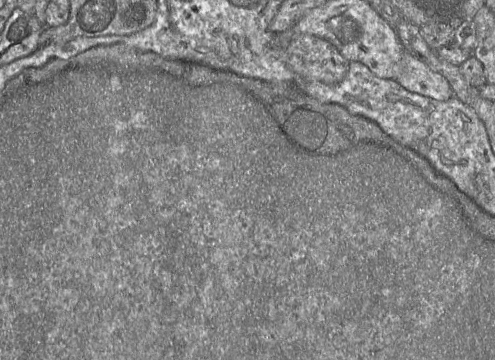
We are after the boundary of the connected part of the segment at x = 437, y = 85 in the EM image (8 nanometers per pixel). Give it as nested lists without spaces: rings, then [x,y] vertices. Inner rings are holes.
[[[407,51],[403,52],[402,73],[396,81],[411,92],[438,101],[447,101],[454,96],[449,82],[442,74]]]

